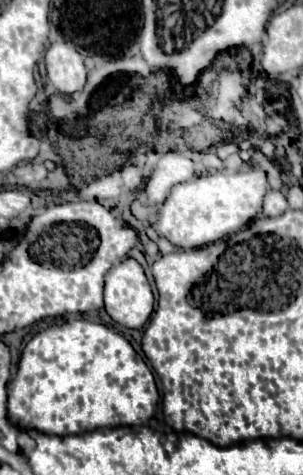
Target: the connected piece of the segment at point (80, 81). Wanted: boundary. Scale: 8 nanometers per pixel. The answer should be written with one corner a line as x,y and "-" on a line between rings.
52,43
46,51
48,79
60,93
74,93
86,83
86,67
82,55
68,43

